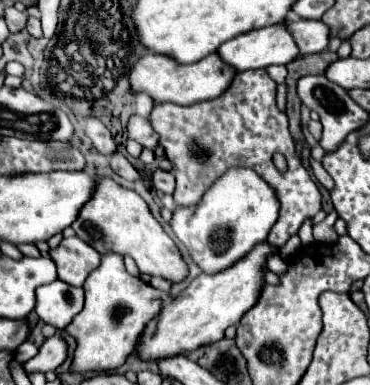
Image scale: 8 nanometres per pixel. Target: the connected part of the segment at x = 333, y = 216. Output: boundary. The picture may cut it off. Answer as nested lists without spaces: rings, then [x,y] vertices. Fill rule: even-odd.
[[[333,209],[323,221],[314,226],[313,236],[316,243],[332,245],[337,242],[339,236],[334,230],[334,224],[337,219],[337,212]]]

